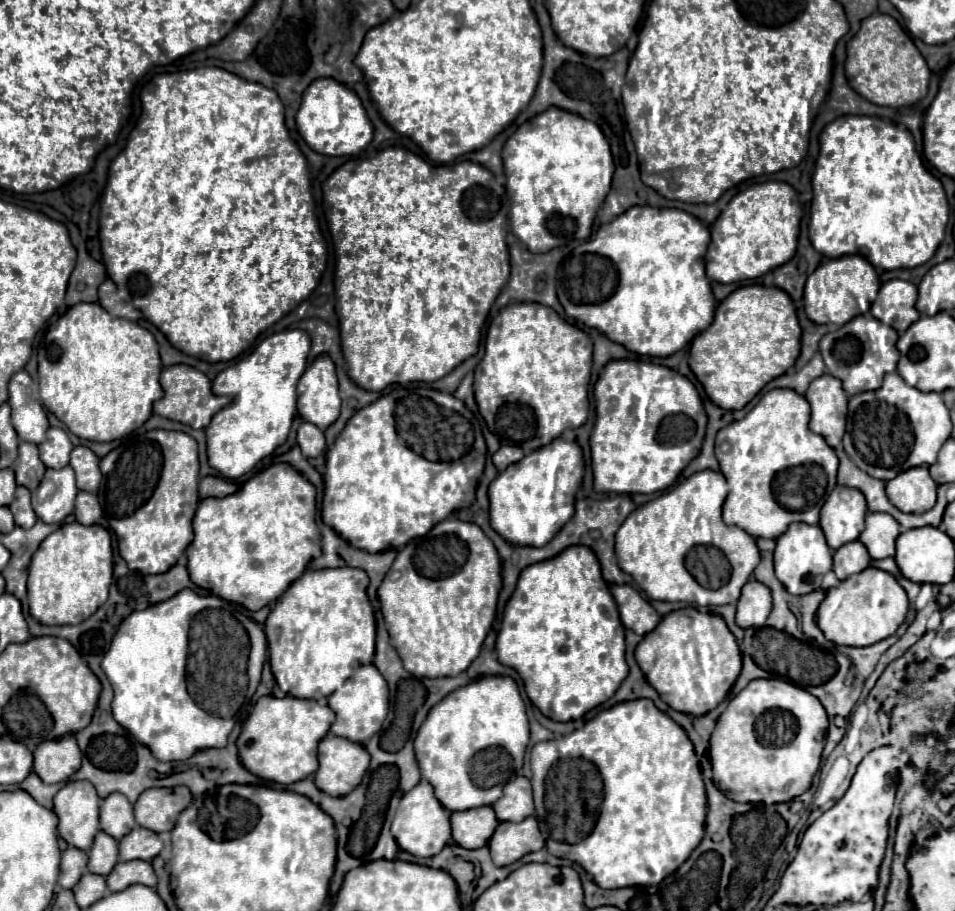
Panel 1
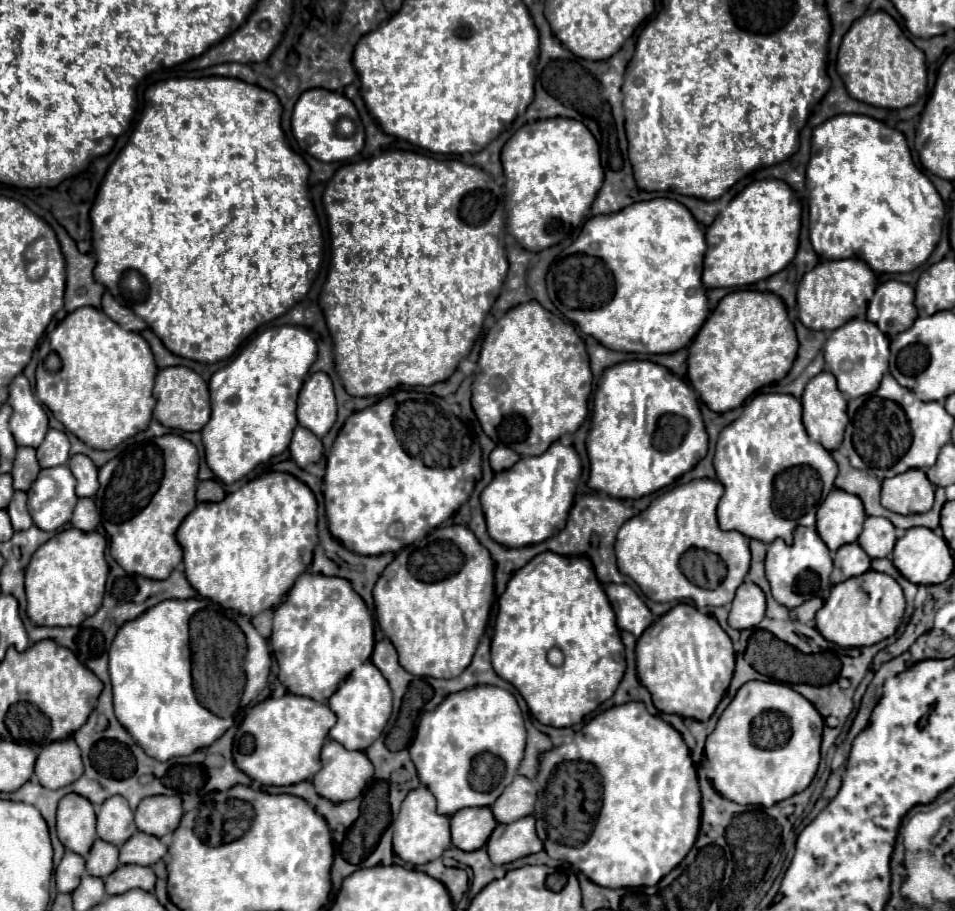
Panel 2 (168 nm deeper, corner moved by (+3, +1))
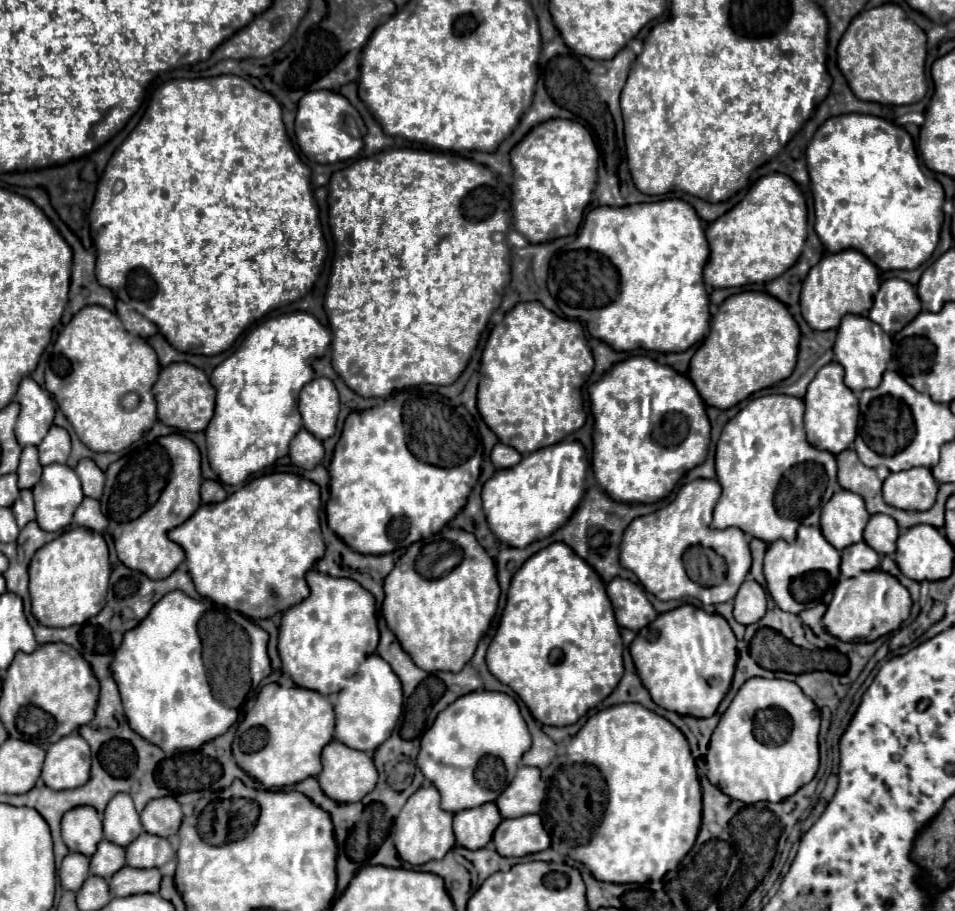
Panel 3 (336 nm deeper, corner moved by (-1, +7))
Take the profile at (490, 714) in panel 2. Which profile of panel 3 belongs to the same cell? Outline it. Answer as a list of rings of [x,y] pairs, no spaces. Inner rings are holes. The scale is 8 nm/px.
[[[479,690],[449,704],[421,738],[417,766],[423,776],[439,790],[441,808],[459,812],[495,802],[511,784],[521,756],[531,748],[531,734],[517,702],[503,692]]]

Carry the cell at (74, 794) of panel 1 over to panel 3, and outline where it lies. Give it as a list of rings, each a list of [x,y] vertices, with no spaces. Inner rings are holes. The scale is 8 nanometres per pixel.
[[[91,806],[71,808],[61,820],[61,832],[69,852],[93,856],[99,840],[103,838],[101,816]]]

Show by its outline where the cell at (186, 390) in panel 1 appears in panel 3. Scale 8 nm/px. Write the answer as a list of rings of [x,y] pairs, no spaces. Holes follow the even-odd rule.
[[[175,362],[175,364],[161,368],[153,394],[157,400],[159,420],[171,428],[177,428],[183,432],[199,432],[199,430],[207,428],[207,424],[213,416],[215,388],[211,386],[211,382],[203,370],[199,370],[187,362]]]

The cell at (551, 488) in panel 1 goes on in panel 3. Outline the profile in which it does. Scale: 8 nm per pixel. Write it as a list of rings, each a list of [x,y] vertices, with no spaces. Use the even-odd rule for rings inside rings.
[[[557,442],[525,454],[517,466],[497,470],[483,486],[483,512],[491,532],[507,546],[525,548],[535,540],[551,536],[577,510],[583,498],[587,458],[581,442]]]

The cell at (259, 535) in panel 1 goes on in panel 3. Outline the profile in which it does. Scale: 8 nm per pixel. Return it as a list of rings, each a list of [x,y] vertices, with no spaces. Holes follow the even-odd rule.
[[[287,472],[263,474],[223,502],[199,506],[189,520],[169,532],[169,538],[185,550],[189,574],[201,596],[241,612],[251,620],[271,618],[309,596],[305,574],[325,554],[325,542],[319,528],[319,504],[319,486],[315,482]]]

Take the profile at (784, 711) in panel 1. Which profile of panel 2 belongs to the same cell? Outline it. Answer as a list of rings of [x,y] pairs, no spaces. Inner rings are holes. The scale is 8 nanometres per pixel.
[[[751,680],[721,714],[705,742],[705,770],[715,790],[735,802],[771,808],[803,792],[819,766],[823,718],[799,692],[787,684]]]

